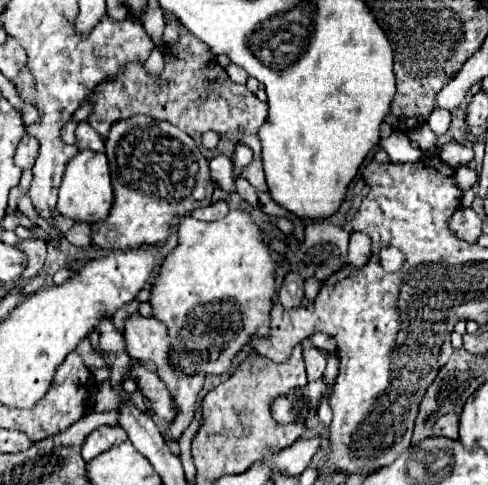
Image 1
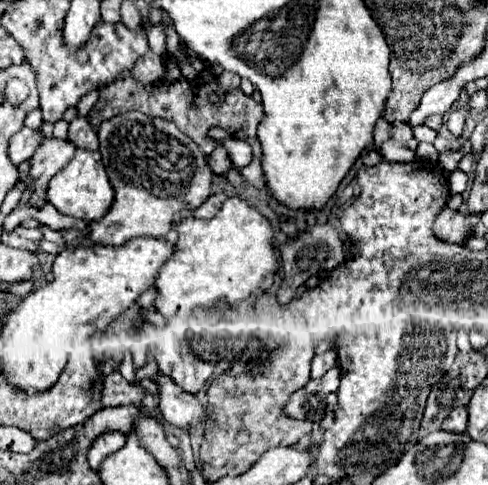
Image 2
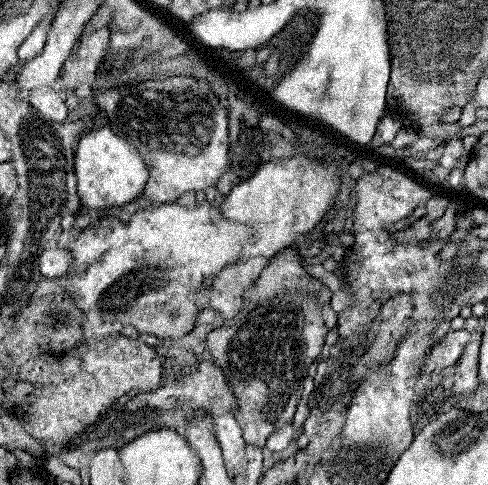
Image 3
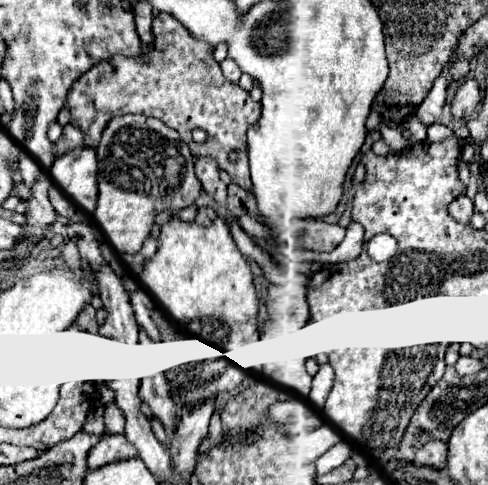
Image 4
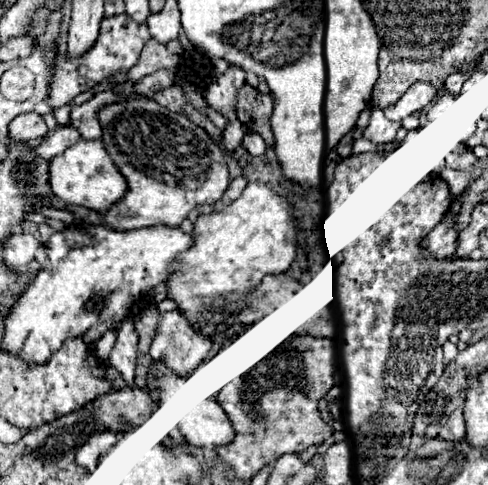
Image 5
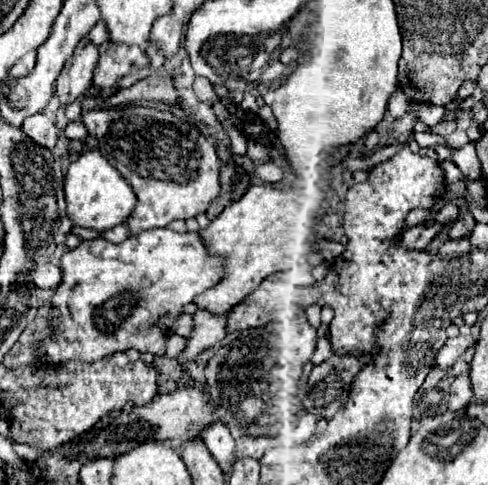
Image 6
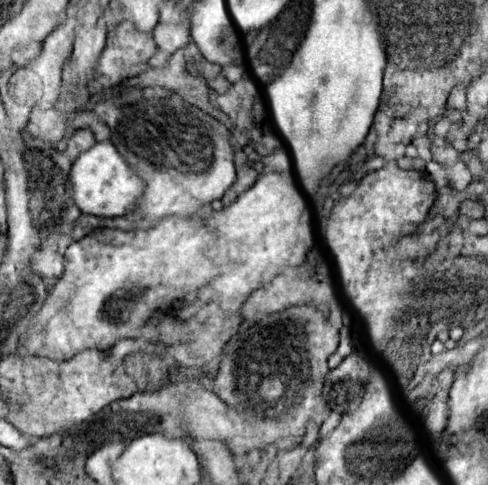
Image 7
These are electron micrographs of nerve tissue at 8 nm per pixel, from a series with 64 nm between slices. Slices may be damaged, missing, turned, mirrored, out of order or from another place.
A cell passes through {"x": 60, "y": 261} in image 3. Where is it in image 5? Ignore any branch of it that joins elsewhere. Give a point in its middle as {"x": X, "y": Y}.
{"x": 20, "y": 250}

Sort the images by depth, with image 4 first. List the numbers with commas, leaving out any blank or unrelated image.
4, 1, 2, 5, 7, 6, 3

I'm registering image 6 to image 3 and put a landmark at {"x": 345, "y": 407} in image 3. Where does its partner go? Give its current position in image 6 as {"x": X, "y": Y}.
{"x": 341, "y": 406}

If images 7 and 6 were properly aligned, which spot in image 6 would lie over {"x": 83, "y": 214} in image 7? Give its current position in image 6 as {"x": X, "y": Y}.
{"x": 73, "y": 225}

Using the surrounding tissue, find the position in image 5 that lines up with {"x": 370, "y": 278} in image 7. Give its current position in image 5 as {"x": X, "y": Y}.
{"x": 376, "y": 279}

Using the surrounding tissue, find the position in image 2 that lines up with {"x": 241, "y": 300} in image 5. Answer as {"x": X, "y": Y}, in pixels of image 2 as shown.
{"x": 232, "y": 314}

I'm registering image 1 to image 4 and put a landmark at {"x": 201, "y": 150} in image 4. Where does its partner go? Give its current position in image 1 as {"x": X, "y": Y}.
{"x": 211, "y": 157}

